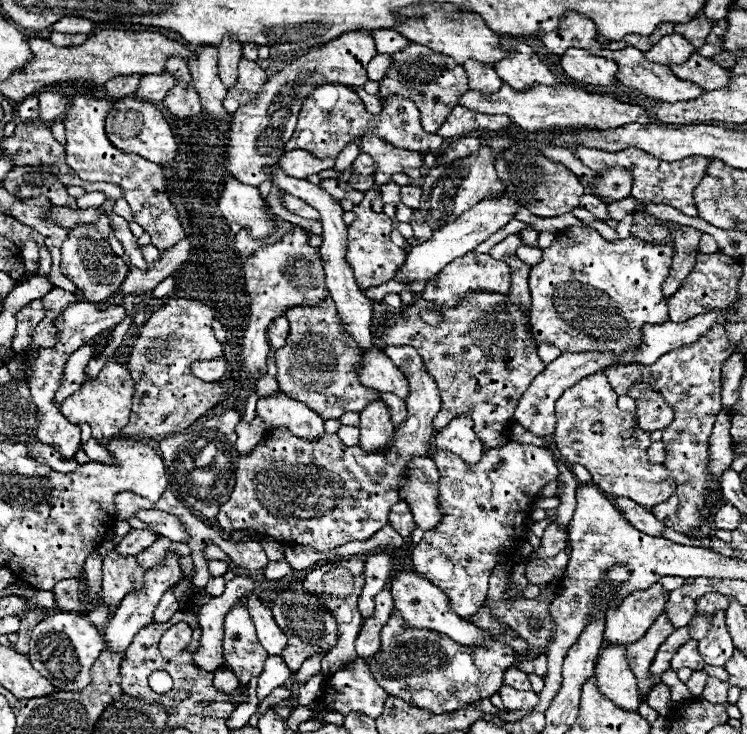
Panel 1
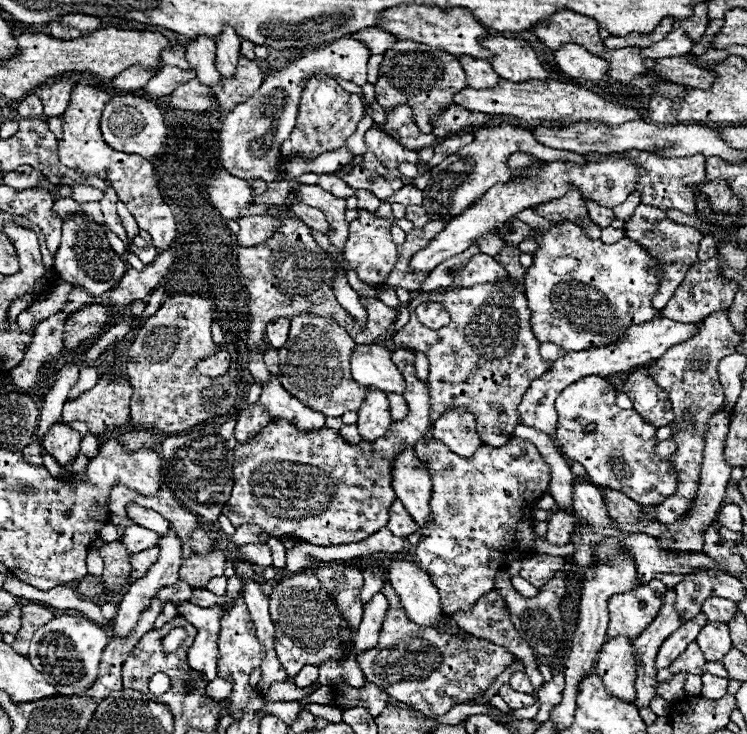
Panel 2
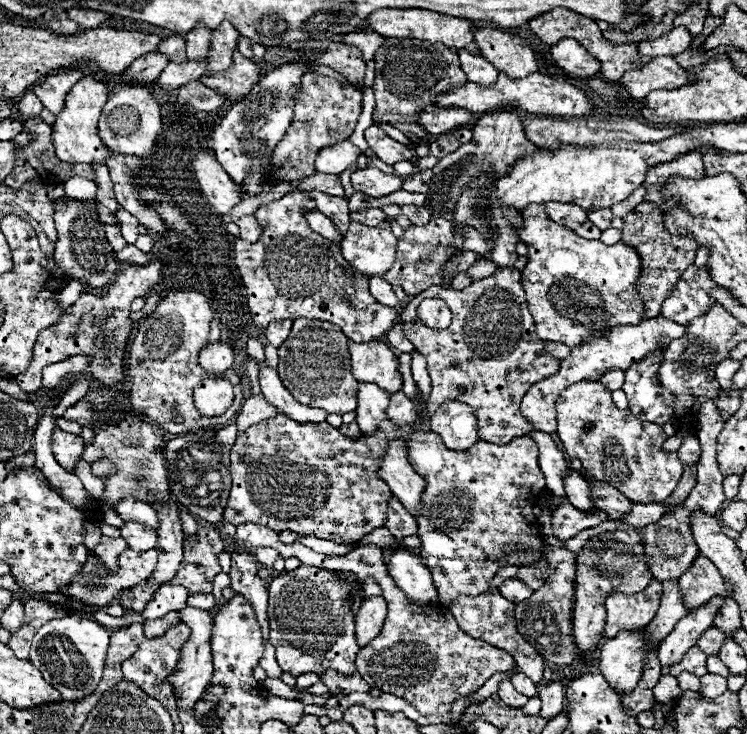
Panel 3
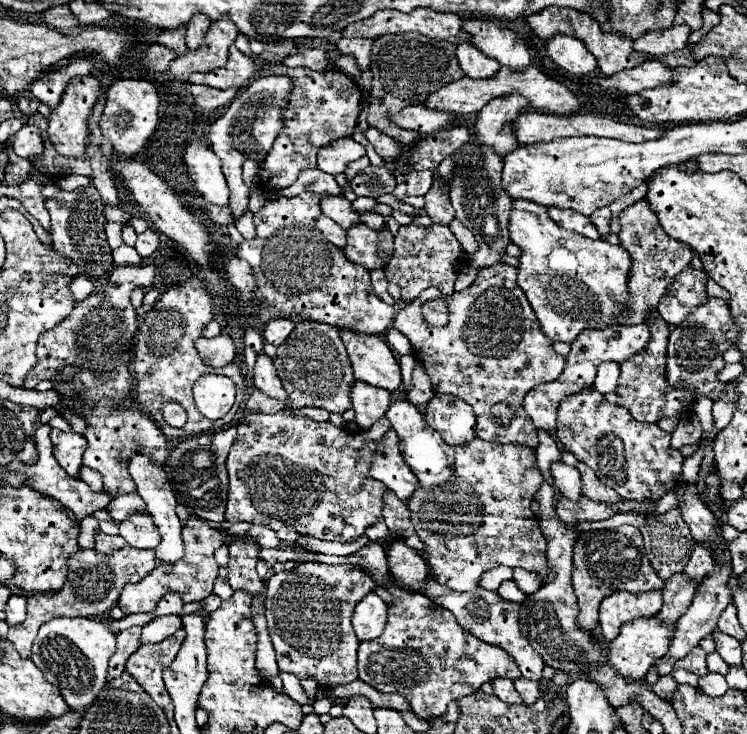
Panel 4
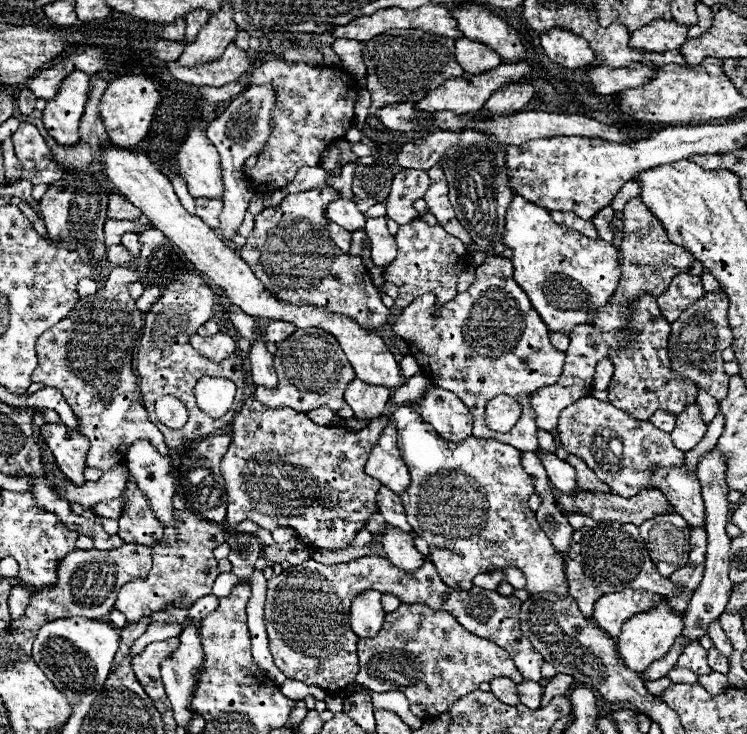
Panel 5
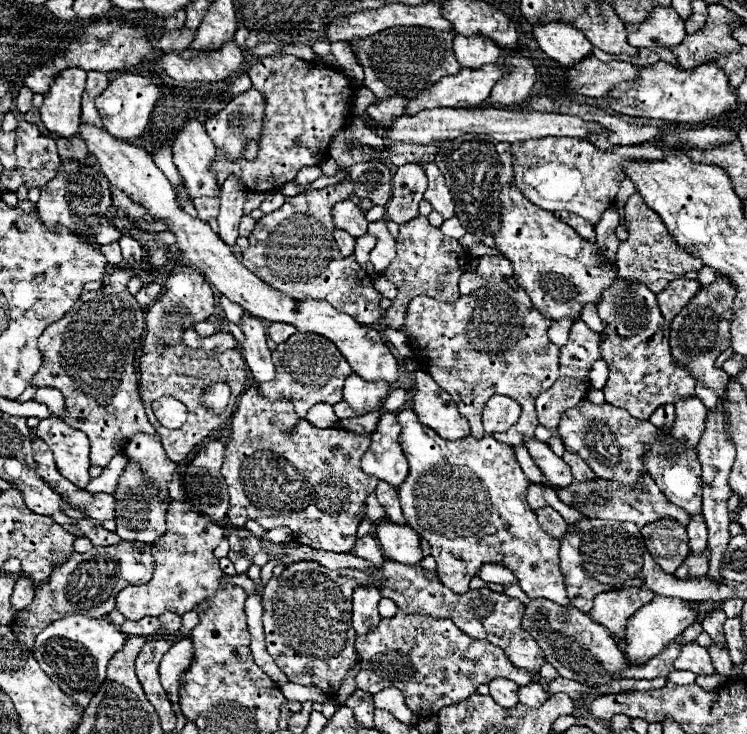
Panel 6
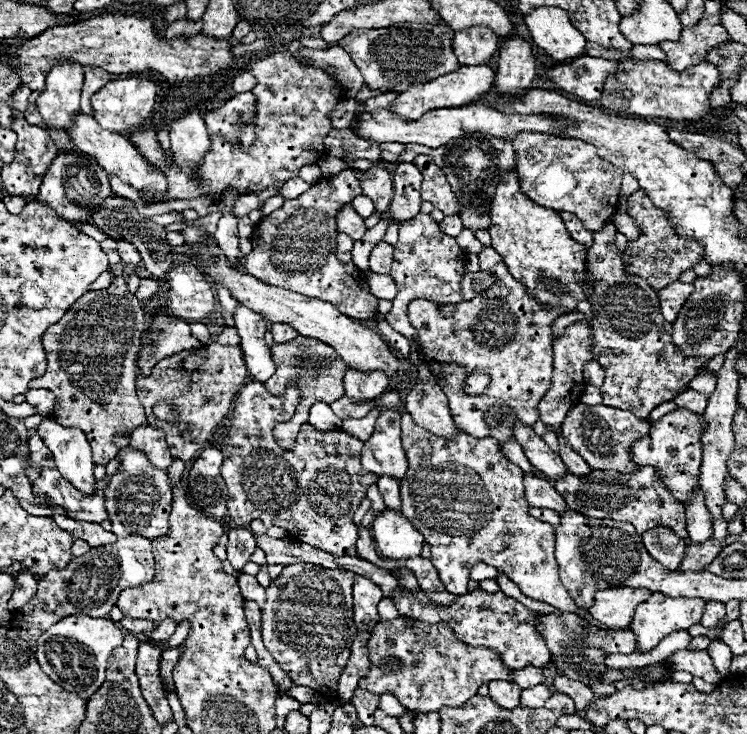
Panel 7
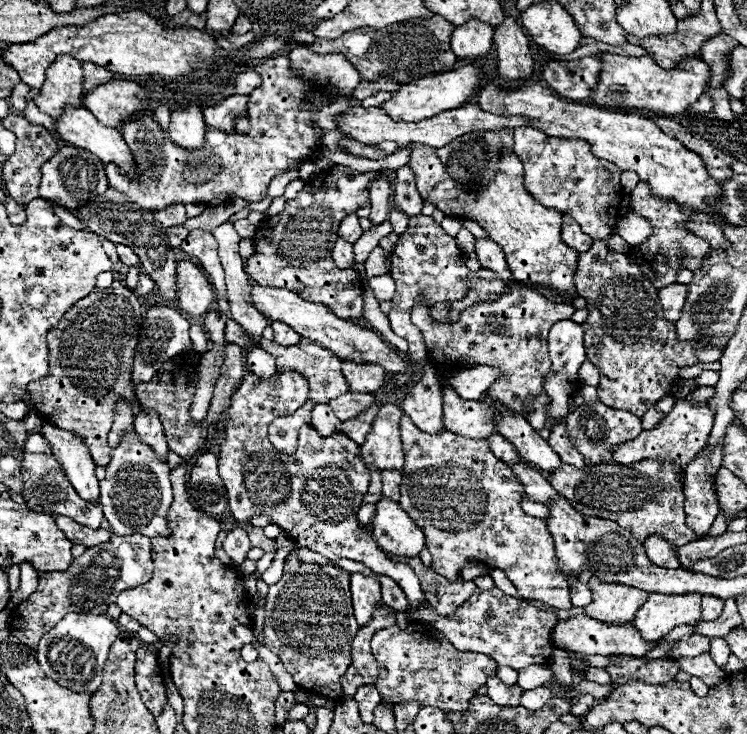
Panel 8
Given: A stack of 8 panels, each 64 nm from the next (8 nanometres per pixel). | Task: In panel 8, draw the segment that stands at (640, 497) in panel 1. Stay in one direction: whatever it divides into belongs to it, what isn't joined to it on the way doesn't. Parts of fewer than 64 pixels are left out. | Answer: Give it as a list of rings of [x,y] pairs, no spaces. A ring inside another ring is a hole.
[[[600,402],[578,406],[572,414],[568,414],[566,422],[568,422],[568,436],[572,438],[574,446],[592,464],[608,464],[608,462],[612,462],[610,460],[612,448],[626,442],[626,440],[632,440],[634,436],[638,436],[638,432],[642,432],[638,416],[634,416],[630,412],[622,412],[622,410],[602,406]]]

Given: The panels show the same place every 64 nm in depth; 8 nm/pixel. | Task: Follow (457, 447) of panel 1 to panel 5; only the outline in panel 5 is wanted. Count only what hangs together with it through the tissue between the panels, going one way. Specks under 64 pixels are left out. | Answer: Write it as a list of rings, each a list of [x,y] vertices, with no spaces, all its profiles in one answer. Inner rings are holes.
[[[430,384],[426,394],[418,402],[418,412],[424,422],[432,424],[432,428],[448,442],[466,440],[472,436],[472,416],[468,408],[444,388]]]

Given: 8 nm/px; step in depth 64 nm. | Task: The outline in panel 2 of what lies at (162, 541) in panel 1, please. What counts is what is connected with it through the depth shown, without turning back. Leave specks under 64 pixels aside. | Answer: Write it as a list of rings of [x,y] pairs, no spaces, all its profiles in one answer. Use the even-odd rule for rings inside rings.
[[[158,546],[150,548],[146,552],[138,552],[138,554],[128,554],[128,562],[132,566],[132,574],[128,582],[134,582],[138,578],[144,578],[146,572],[150,570],[150,566],[158,560]]]

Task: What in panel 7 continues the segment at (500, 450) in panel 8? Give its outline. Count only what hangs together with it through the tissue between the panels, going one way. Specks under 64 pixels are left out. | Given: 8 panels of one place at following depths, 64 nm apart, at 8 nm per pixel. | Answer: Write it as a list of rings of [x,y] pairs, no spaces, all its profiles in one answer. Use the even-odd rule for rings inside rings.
[[[514,440],[500,442],[500,450],[504,452],[504,456],[506,456],[512,464],[518,464],[518,466],[522,468],[522,472],[536,472],[536,470],[532,468],[532,464],[526,460],[526,456],[524,456],[524,452],[522,452],[522,448],[520,448],[518,442],[514,442]]]

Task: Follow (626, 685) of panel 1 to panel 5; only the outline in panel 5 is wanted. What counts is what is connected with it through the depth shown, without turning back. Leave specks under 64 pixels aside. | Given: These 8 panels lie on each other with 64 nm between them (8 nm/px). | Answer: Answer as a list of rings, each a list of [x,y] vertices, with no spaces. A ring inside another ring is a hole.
[[[662,600],[654,608],[640,612],[640,614],[632,616],[630,620],[626,620],[626,624],[622,626],[622,632],[616,640],[616,646],[618,646],[618,652],[630,670],[644,672],[654,660],[662,658],[668,652],[668,648],[674,644],[676,636],[682,634],[682,628],[684,628],[684,614],[676,612],[668,604],[668,600]]]

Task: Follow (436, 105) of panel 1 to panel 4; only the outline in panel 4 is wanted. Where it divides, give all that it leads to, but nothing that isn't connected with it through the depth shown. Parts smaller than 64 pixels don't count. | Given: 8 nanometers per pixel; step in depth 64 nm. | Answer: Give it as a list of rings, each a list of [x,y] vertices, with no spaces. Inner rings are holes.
[[[418,32],[378,36],[372,44],[370,72],[372,72],[372,86],[370,86],[368,126],[380,130],[382,134],[402,144],[414,142],[420,134],[414,130],[402,130],[394,126],[390,122],[390,116],[400,112],[406,106],[424,104],[428,94],[446,86],[450,80],[464,78],[464,72],[460,70],[458,60],[456,60],[456,46],[442,40],[432,40]]]

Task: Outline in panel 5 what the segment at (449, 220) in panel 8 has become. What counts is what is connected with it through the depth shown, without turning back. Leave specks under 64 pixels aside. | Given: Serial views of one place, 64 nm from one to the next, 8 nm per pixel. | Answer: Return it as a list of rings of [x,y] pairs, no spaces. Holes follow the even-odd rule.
[[[452,218],[450,222],[446,222],[444,226],[442,226],[446,232],[450,232],[452,236],[456,236],[456,238],[460,238],[464,244],[468,244],[470,242],[470,234],[462,228],[462,224],[456,220],[456,218]]]

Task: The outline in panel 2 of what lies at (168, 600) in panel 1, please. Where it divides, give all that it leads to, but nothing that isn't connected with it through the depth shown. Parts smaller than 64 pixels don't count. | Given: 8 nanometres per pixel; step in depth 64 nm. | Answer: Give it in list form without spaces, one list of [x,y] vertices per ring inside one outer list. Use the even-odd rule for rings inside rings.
[[[164,604],[164,612],[156,618],[156,624],[154,628],[162,628],[166,622],[174,620],[174,616],[178,616],[178,608],[174,604]]]

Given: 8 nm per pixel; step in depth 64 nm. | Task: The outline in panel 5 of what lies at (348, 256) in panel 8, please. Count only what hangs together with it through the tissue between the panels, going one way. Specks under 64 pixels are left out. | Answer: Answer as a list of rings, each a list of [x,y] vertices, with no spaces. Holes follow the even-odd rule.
[[[334,222],[328,224],[328,232],[330,232],[330,238],[334,240],[334,244],[336,244],[344,254],[348,254],[350,246],[352,246],[352,234],[346,232],[344,228],[340,228],[340,226],[334,224]]]

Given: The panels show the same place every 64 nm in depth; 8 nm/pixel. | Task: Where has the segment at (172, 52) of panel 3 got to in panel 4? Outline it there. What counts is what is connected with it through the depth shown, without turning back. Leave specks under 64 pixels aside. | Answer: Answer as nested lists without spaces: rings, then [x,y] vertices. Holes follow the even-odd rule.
[[[184,26],[182,28],[174,28],[174,30],[166,30],[164,34],[160,34],[160,44],[168,46],[170,50],[174,50],[178,56],[182,56],[186,52],[186,42],[184,42]]]

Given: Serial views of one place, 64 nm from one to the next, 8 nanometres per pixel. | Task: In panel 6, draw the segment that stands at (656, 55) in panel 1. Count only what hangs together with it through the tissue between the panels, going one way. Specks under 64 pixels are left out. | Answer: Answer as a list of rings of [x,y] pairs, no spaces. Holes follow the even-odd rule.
[[[654,6],[654,10],[650,12],[650,16],[644,22],[624,24],[624,26],[626,26],[626,32],[628,32],[628,44],[632,44],[636,48],[668,48],[668,46],[680,44],[686,36],[684,20],[670,6]]]

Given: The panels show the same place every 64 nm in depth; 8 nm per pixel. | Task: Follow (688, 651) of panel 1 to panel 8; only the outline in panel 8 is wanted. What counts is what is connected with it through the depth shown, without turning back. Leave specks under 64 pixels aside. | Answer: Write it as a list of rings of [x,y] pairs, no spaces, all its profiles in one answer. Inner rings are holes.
[[[708,654],[694,656],[694,658],[682,656],[682,658],[678,658],[678,664],[680,664],[680,670],[688,672],[690,676],[700,678],[710,688],[714,688],[714,684],[722,684],[722,680],[726,678],[726,672],[722,668],[718,668]]]

